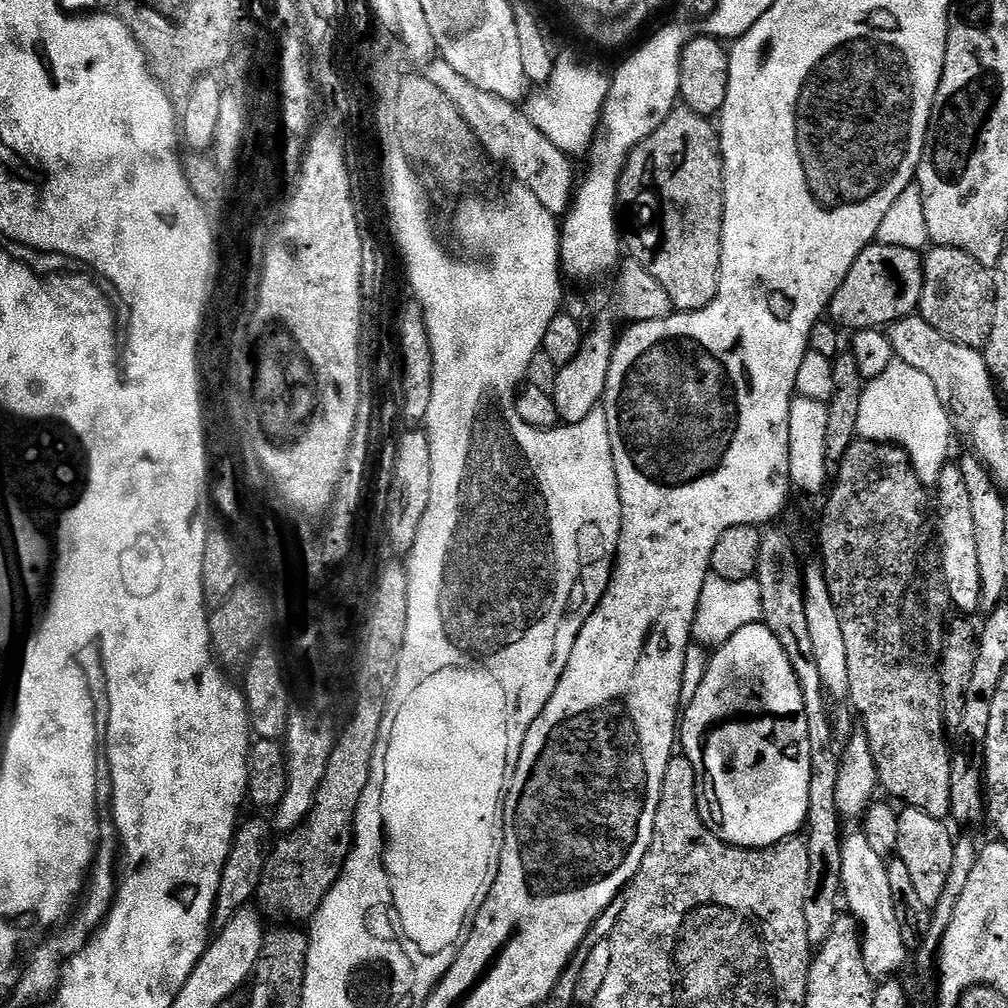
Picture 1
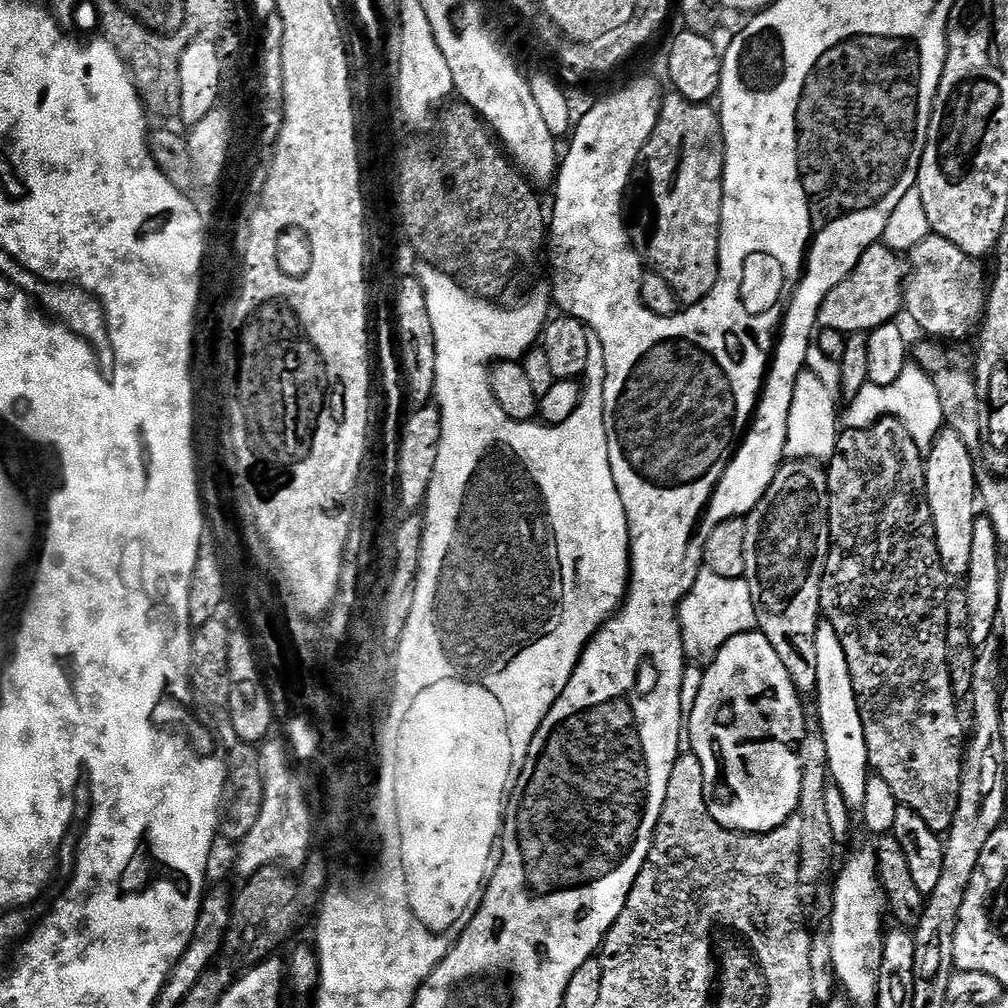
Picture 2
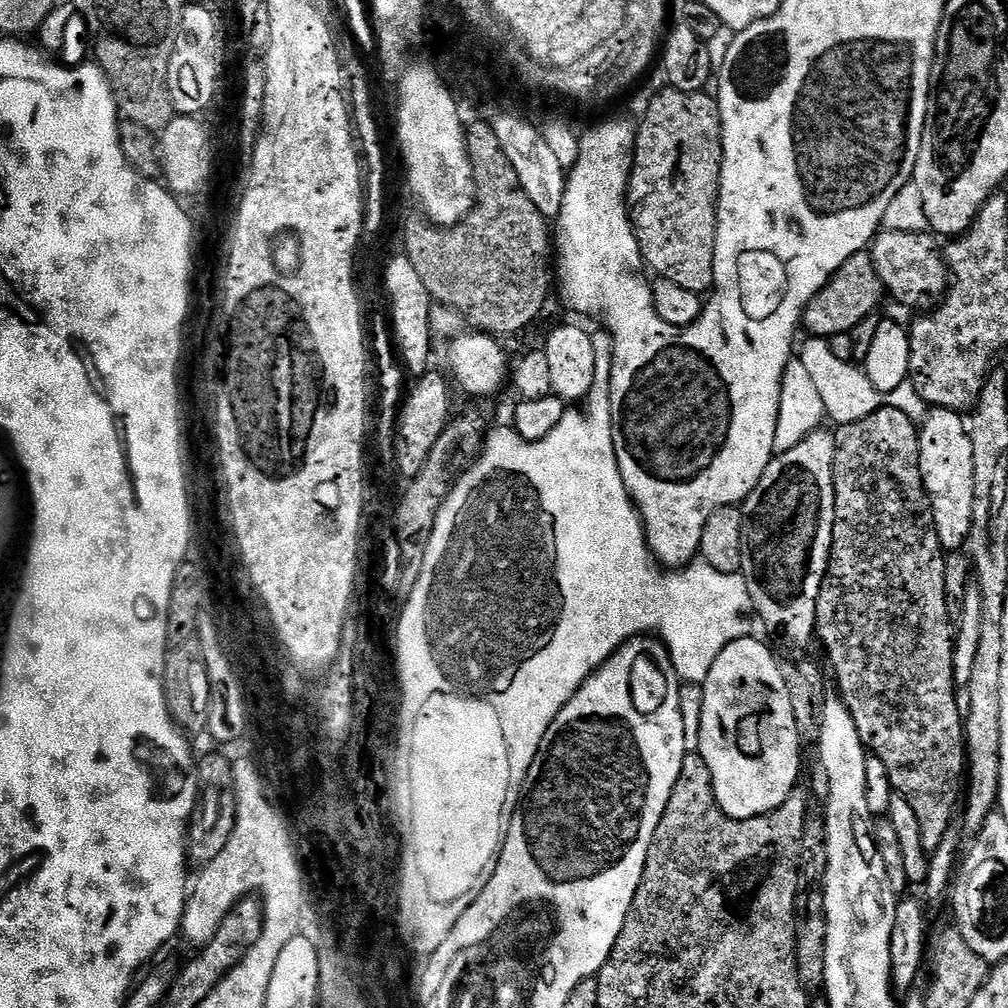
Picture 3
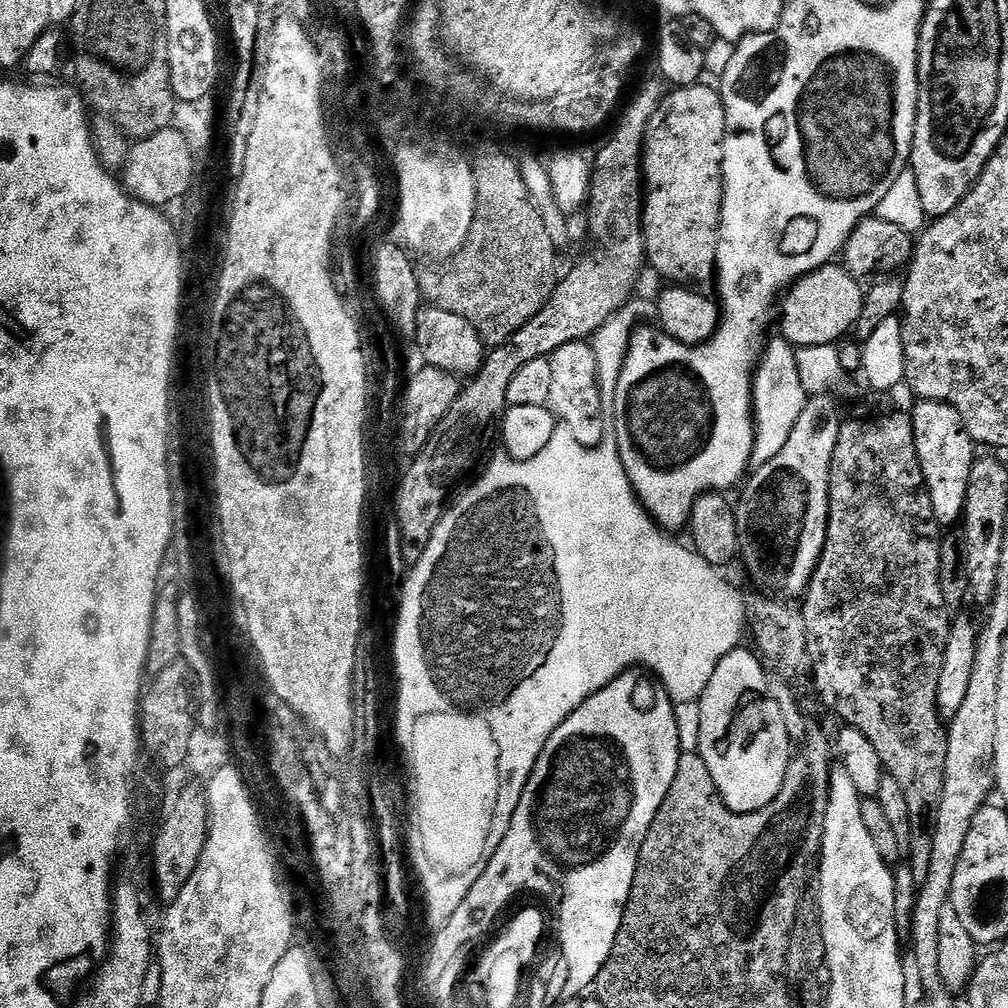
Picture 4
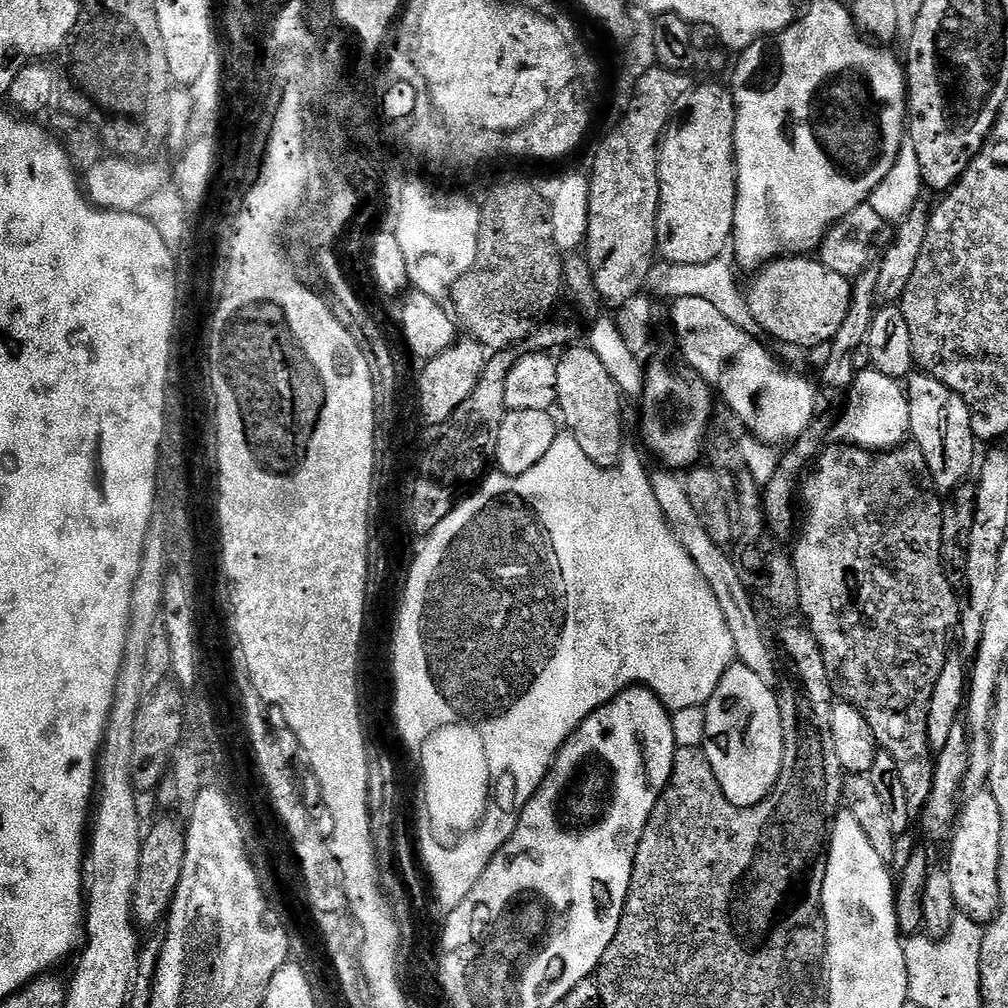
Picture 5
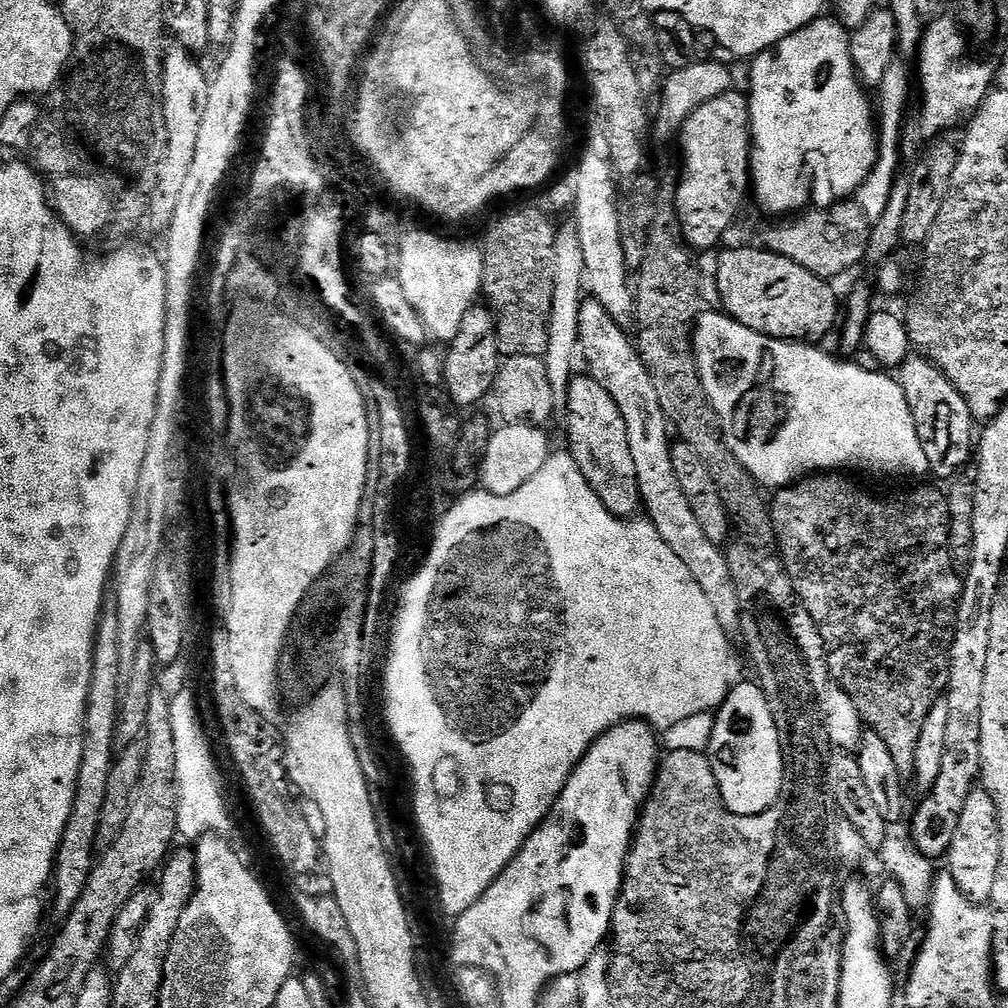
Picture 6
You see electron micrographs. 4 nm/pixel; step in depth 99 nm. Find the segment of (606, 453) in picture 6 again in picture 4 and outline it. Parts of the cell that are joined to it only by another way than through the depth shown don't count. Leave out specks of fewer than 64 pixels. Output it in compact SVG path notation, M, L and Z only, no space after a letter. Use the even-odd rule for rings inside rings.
M580 341L559 347L548 358L553 371L553 383L550 385L549 408L558 418L562 418L569 432L582 443L595 446L605 439L605 419L601 414L602 404L597 380L596 354L591 343Z

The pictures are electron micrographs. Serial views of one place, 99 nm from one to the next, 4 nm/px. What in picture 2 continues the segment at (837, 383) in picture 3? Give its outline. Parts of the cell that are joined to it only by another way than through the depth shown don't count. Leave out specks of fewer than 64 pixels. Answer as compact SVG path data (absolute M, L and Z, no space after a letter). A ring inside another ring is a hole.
M915 362L908 363L902 374L898 374L898 379L890 382L890 386L874 386L868 383L847 407L848 413L843 413L842 420L848 428L868 428L885 416L892 416L904 423L914 442L924 450L931 448L936 441L936 435L945 427L942 398L938 398L936 384L931 375Z

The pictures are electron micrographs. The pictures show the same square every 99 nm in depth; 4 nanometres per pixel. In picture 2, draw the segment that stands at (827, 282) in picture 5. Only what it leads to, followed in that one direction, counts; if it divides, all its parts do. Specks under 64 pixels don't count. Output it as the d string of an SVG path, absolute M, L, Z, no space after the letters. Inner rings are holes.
M883 242L870 246L866 250L866 254L862 254L862 258L858 258L858 266L854 266L854 270L850 270L850 274L842 282L838 282L838 286L834 286L834 290L830 290L830 294L826 294L826 298L822 302L822 306L818 310L817 325L821 329L829 328L830 330L842 331L845 334L855 332L873 332L878 326L883 324L891 324L897 319L896 315L901 315L904 308L904 286L906 283L906 264L897 253L891 252Z

